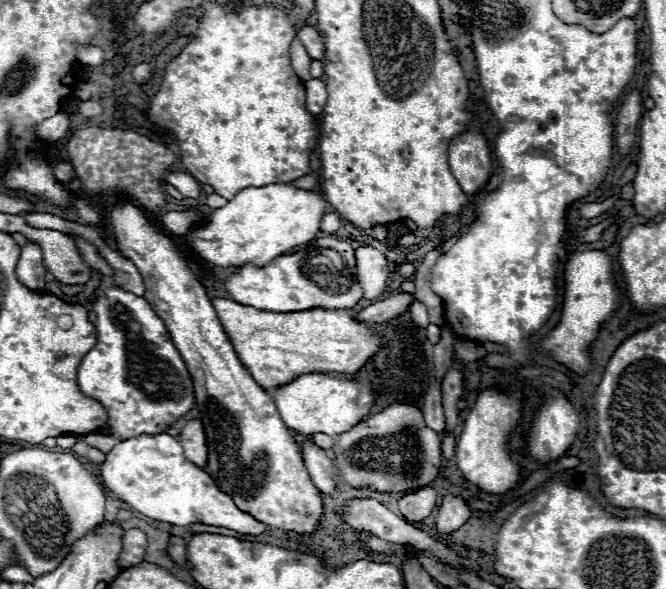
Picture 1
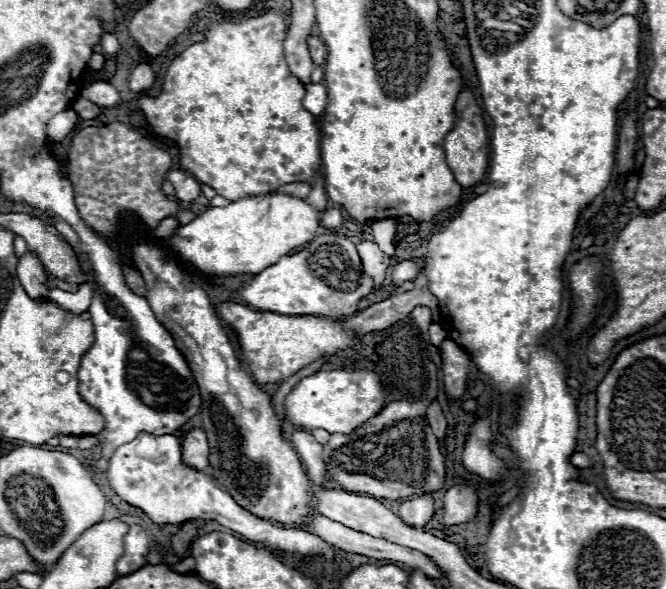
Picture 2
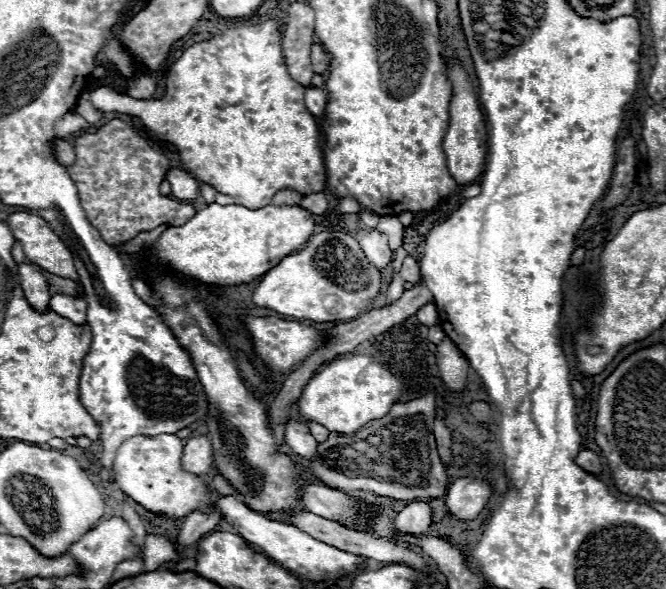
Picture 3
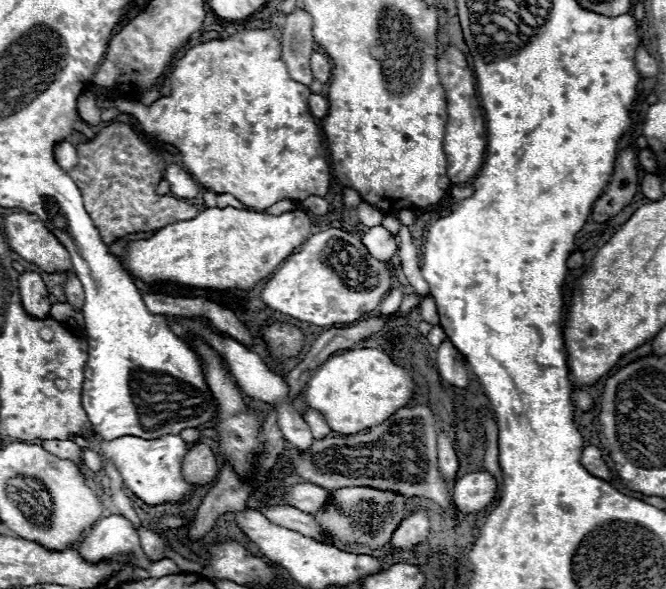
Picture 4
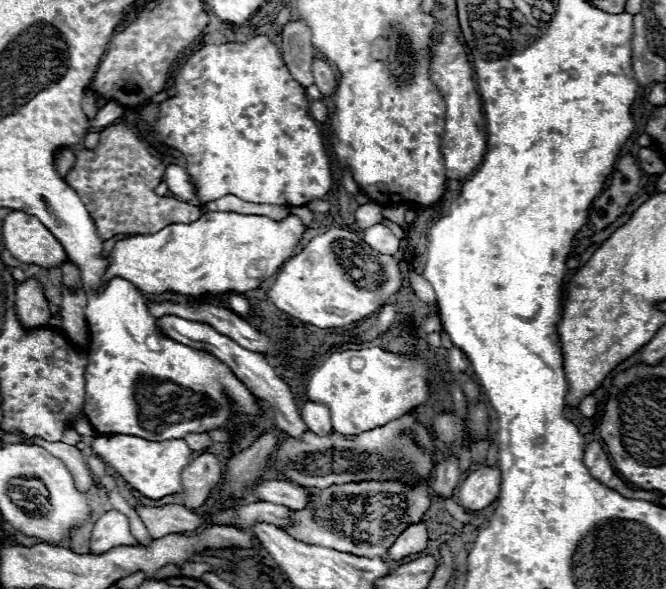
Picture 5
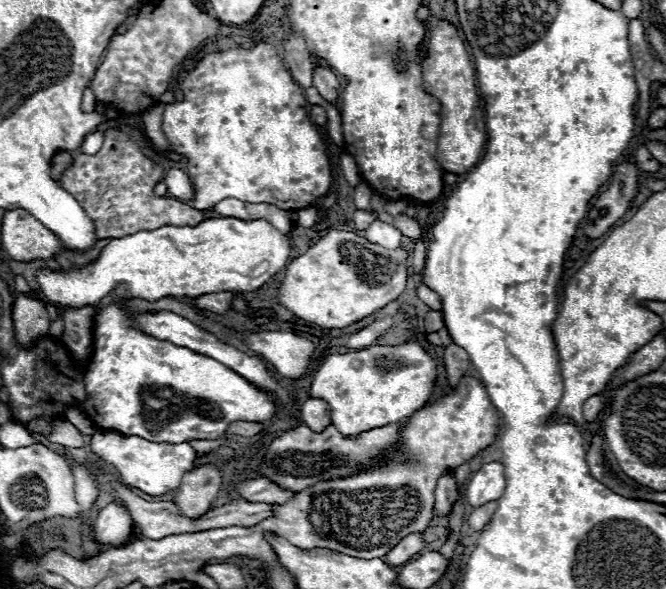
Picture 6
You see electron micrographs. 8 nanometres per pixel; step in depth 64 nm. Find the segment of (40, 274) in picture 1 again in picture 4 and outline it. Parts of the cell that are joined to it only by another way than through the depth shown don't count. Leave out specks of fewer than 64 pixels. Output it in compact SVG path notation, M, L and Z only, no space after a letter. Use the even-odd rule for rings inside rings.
M22 272L18 280L18 290L22 296L22 304L30 316L36 318L50 316L48 288L38 272Z

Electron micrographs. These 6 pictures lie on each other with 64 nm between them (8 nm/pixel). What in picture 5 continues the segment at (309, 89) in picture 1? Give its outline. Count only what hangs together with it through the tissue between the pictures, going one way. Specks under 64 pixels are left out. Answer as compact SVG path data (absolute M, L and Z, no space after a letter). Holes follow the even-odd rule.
M314 100L314 102L310 102L310 114L312 114L312 118L314 118L314 120L324 122L324 120L328 118L328 108L326 108L326 104L324 104L324 102Z

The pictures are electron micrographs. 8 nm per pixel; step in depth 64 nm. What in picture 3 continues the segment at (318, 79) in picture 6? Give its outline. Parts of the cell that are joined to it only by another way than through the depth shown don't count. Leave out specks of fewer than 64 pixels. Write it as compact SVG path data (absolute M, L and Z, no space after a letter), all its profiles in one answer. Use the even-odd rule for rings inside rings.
M318 42L312 44L310 58L312 58L312 68L314 68L314 72L324 74L324 72L328 70L328 54L324 52L324 48L322 48Z

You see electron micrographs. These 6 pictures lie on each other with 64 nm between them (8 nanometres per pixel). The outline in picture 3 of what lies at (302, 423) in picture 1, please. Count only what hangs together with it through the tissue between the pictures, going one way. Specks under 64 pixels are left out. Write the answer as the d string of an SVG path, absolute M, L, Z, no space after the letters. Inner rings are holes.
M348 354L322 366L302 388L298 398L298 416L302 422L318 422L330 432L354 434L370 420L384 418L390 406L398 402L402 382L374 356Z

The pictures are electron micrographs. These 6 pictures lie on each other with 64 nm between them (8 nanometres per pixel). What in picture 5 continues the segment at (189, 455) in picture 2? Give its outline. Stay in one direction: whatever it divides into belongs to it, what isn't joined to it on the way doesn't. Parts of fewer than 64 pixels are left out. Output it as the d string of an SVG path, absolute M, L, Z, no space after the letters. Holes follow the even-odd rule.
M208 450L194 454L188 466L182 470L186 508L200 508L210 496L210 490L220 482L220 478L222 470L214 454L210 454Z

